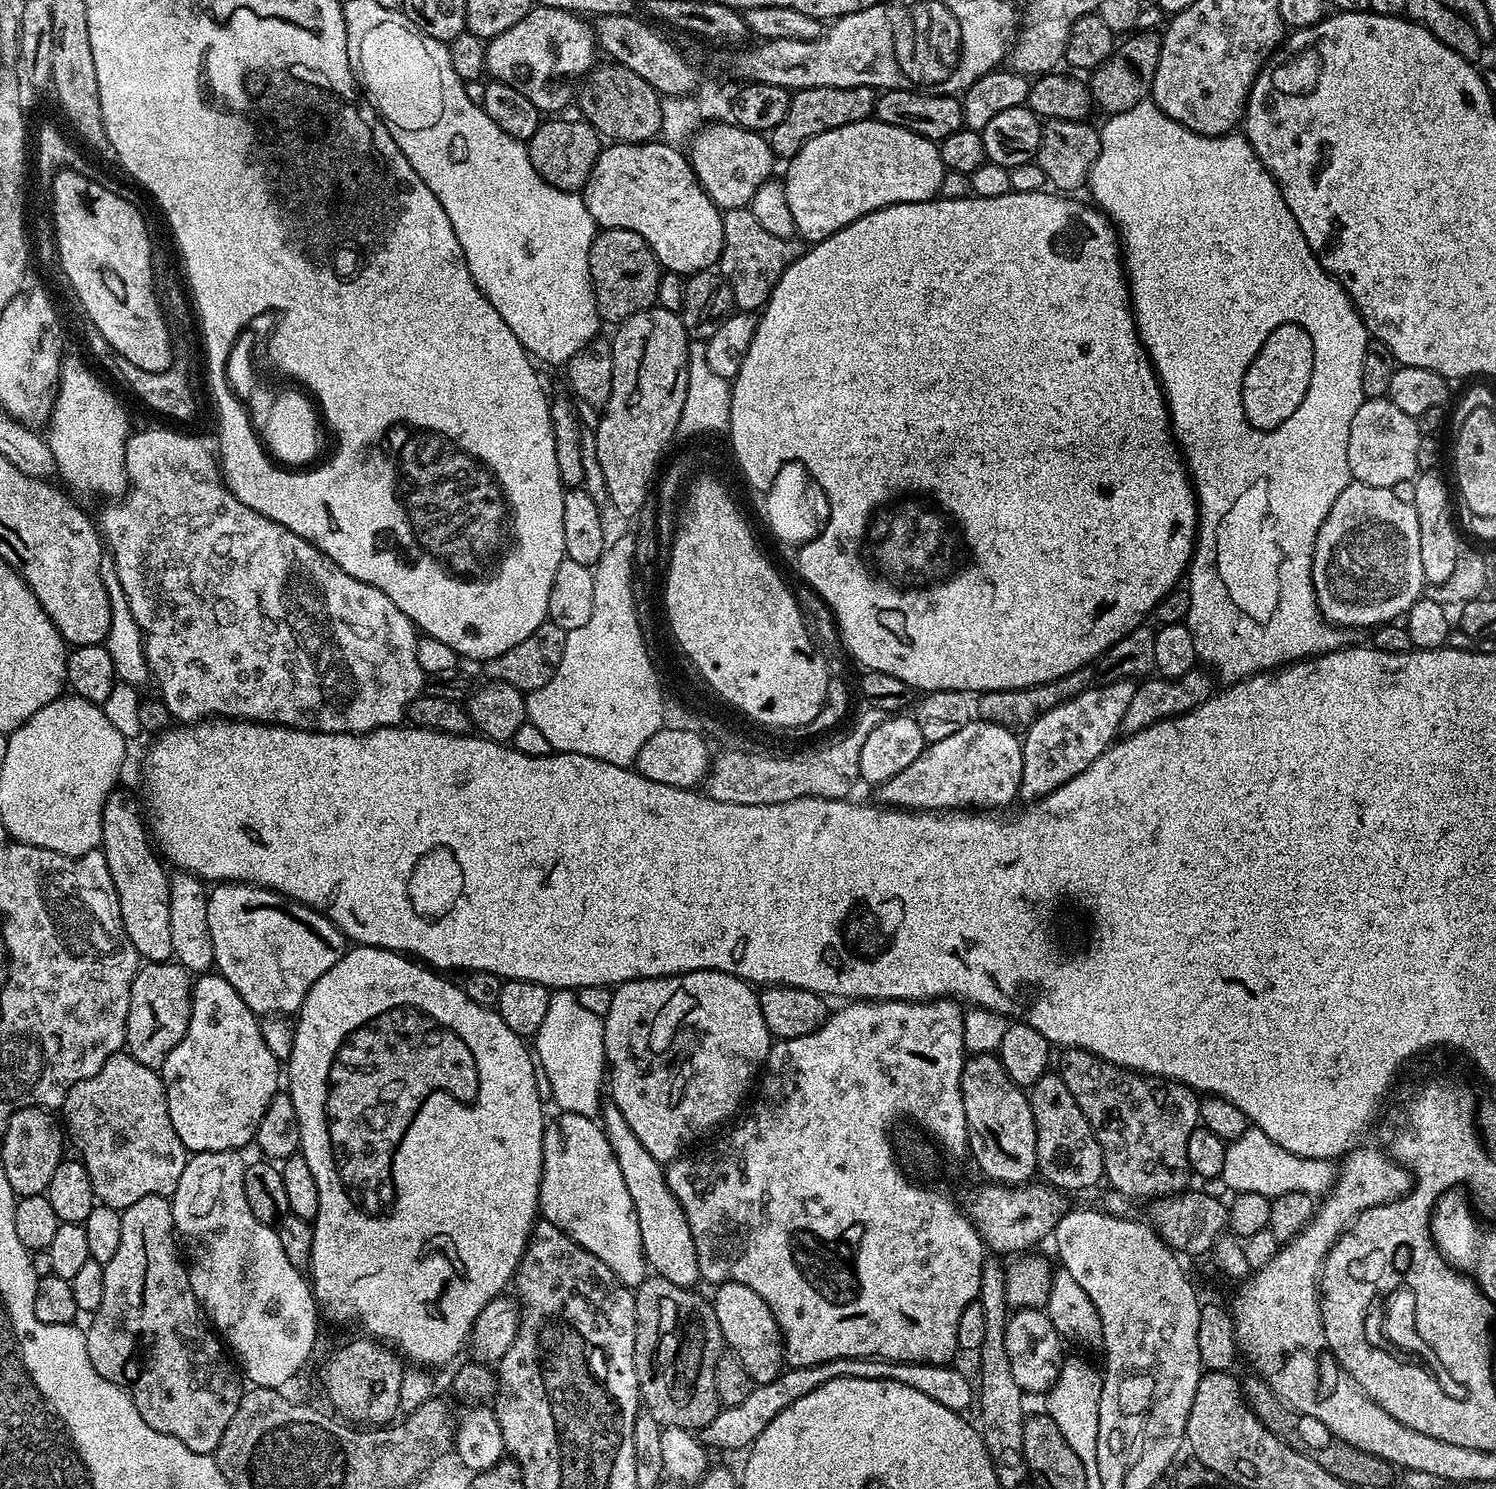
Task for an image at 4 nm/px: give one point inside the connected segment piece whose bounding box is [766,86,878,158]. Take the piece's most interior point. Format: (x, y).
(814, 110)

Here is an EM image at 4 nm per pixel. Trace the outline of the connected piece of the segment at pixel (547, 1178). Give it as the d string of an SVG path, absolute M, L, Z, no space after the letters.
M566 1112L559 1118L561 1120L557 1124L549 1123L544 1130L544 1169L540 1183L539 1215L561 1228L570 1239L578 1242L590 1254L606 1262L606 1266L610 1266L613 1274L626 1287L635 1290L644 1283L650 1268L645 1261L634 1202L631 1201L610 1142L607 1141L604 1129L593 1117Z

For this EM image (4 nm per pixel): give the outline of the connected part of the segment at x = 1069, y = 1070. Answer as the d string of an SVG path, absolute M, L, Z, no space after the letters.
M1079 1048L1067 1049L1063 1055L1064 1069L1059 1069L1058 1075L1066 1082L1066 1090L1074 1094L1078 1110L1086 1114L1086 1122L1090 1122L1098 1138L1098 1146L1102 1146L1104 1180L1112 1183L1111 1191L1132 1202L1156 1202L1185 1191L1189 1187L1188 1180L1190 1181L1186 1142L1190 1142L1190 1134L1194 1134L1194 1130L1200 1124L1200 1100L1197 1093L1176 1080L1160 1083L1153 1077L1119 1068L1109 1060L1093 1056L1091 1052Z

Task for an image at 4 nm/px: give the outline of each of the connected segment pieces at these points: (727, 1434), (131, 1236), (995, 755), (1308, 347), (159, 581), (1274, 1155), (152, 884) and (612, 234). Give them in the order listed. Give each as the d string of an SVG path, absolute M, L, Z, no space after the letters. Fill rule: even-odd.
M852 1357L834 1359L826 1363L811 1364L810 1367L789 1367L781 1372L774 1382L755 1385L749 1397L738 1406L721 1409L712 1423L699 1431L698 1438L705 1447L724 1450L747 1449L758 1434L773 1421L782 1410L790 1407L798 1398L805 1397L828 1381L838 1377L866 1378L867 1380L894 1380L904 1386L926 1394L928 1398L959 1412L966 1411L974 1400L974 1386L965 1374L949 1365L902 1363L900 1361L881 1360L873 1357Z
M163 1196L138 1198L138 1202L134 1202L134 1206L123 1209L120 1212L120 1217L122 1218L122 1243L118 1245L118 1251L114 1253L114 1258L110 1258L110 1262L104 1265L102 1306L98 1306L98 1310L91 1313L90 1320L92 1320L92 1325L87 1325L86 1328L90 1362L94 1362L94 1370L98 1370L98 1374L102 1374L102 1378L114 1382L123 1392L128 1393L128 1397L134 1402L134 1406L138 1410L140 1422L146 1425L149 1430L160 1432L166 1438L182 1442L186 1447L198 1454L215 1453L218 1442L222 1442L222 1434L226 1434L226 1426L230 1426L230 1418L234 1418L234 1410L238 1410L238 1402L242 1395L242 1387L240 1388L240 1382L242 1383L241 1373L236 1368L237 1373L232 1369L233 1361L230 1359L225 1345L219 1335L210 1327L200 1303L196 1300L194 1290L188 1281L189 1269L186 1267L185 1261L183 1264L180 1261L179 1254L176 1253L178 1236L176 1223L172 1217L171 1203Z
M971 720L962 730L950 734L950 738L942 738L942 742L928 744L902 770L902 774L894 774L885 784L879 785L879 803L893 808L915 810L918 812L942 812L945 810L1004 810L1008 803L1017 799L1022 778L1021 737L1015 731L1003 728L1001 724L992 724L989 720Z
M1148 98L1138 102L1138 106L1130 106L1130 110L1109 115L1105 120L1108 121L1104 128L1099 129L1100 153L1088 172L1086 192L1092 195L1091 203L1111 220L1118 233L1136 333L1140 335L1140 344L1147 351L1152 370L1160 381L1160 389L1164 391L1170 431L1194 485L1198 523L1192 561L1186 573L1186 589L1189 592L1186 623L1194 638L1197 661L1207 665L1217 677L1220 675L1224 682L1235 682L1245 680L1256 672L1267 672L1291 664L1293 660L1302 660L1305 656L1318 656L1322 652L1343 648L1346 644L1345 629L1322 622L1320 610L1316 607L1316 593L1312 591L1312 547L1317 530L1326 514L1330 514L1330 506L1334 506L1334 498L1338 498L1352 480L1348 465L1350 422L1354 422L1354 414L1366 398L1364 355L1370 345L1368 328L1356 313L1352 299L1344 293L1344 287L1329 276L1310 250L1274 178L1264 169L1256 151L1248 145L1247 136L1199 136L1174 122ZM1252 400L1256 404L1264 403L1264 412L1268 416L1276 411L1285 412L1284 420L1278 421L1273 428L1268 420L1251 420L1244 408L1250 407Z
M144 428L141 432L133 431L126 442L126 470L128 471L128 487L123 496L113 499L109 503L112 505L101 514L100 520L98 516L98 531L106 545L107 555L108 552L112 555L109 556L111 564L118 570L118 582L122 582L122 590L130 602L130 614L134 614L134 622L138 622L140 631L144 634L144 659L148 665L151 679L154 684L160 687L160 692L164 695L164 704L168 707L169 714L176 719L173 721L195 724L209 718L231 718L233 720L254 720L261 724L280 724L284 728L305 728L308 732L366 733L372 732L376 728L390 728L399 725L405 719L408 703L425 691L426 673L422 670L422 666L418 666L418 658L416 657L416 641L418 639L416 625L406 614L402 614L402 610L398 610L398 606L394 606L394 602L390 602L390 598L386 598L386 594L382 594L382 590L346 574L346 570L342 570L342 566L338 566L336 561L330 559L325 552L318 550L298 534L286 530L286 526L274 522L269 516L258 514L250 506L238 502L236 495L224 485L217 457L213 453L212 456L208 453L208 448L202 441L195 440L194 437L187 436L184 432L171 432L168 428Z
M1250 1126L1242 1138L1231 1141L1226 1150L1226 1166L1222 1166L1219 1179L1233 1193L1249 1192L1275 1198L1291 1192L1299 1192L1302 1196L1320 1198L1331 1189L1336 1182L1337 1169L1326 1160L1310 1160L1296 1154L1290 1154L1278 1146L1262 1130Z
M113 790L102 806L100 848L106 858L110 878L114 878L120 899L120 917L130 942L145 961L168 962L173 959L168 905L170 876L167 871L164 873L165 865L154 851L149 829L142 817L141 805L139 808L126 793L120 791Z
M606 228L597 231L592 239L588 261L596 312L601 321L608 323L609 320L612 326L616 326L656 304L662 269L648 243L634 234L634 230Z

